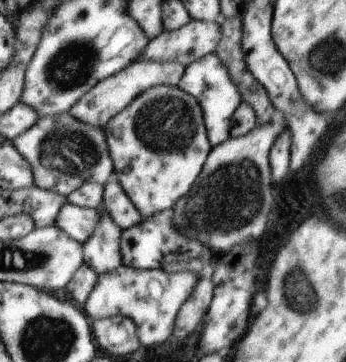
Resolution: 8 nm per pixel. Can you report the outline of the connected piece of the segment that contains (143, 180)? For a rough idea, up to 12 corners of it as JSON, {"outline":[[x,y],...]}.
{"outline":[[142,91],[104,132],[141,212],[171,209],[212,150],[198,101]]}

